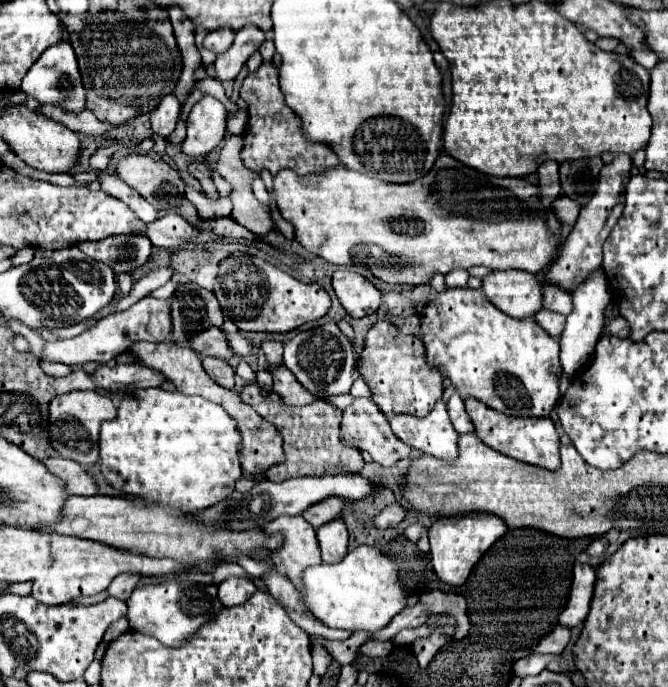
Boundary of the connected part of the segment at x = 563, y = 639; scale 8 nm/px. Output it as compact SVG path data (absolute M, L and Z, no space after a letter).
M555 626L553 632L549 632L547 636L543 636L543 640L539 640L539 644L527 652L515 652L513 660L519 660L531 652L537 652L537 654L561 654L565 650L565 646L569 644L569 638L571 638L571 630L569 628L563 628L563 626Z

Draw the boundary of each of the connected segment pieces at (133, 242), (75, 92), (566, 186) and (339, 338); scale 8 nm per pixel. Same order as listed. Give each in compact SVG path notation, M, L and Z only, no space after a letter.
M109 236L99 242L81 242L79 248L89 258L111 264L115 274L133 272L151 256L151 242L145 236Z
M63 40L47 48L41 54L41 58L31 66L31 70L25 74L21 90L39 100L41 104L61 104L67 112L81 112L85 108L85 88L81 84L81 74L71 42Z
M587 158L587 160L573 160L559 166L561 174L561 194L575 200L577 204L585 206L597 188L597 178L603 168L601 158Z
M329 322L321 328L299 332L295 338L291 338L285 344L285 366L313 394L319 394L319 396L345 394L353 384L355 360L351 354L353 354L351 342L343 336L343 332L337 328L335 322Z

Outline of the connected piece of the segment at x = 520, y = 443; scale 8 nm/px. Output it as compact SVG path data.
M467 398L465 408L467 408L467 414L471 416L471 420L475 424L475 434L479 436L479 440L483 444L491 446L493 450L497 450L505 456L511 456L519 462L533 464L533 466L539 466L539 468L557 470L561 466L559 434L557 434L557 428L555 428L551 418L515 418L515 416L507 416L503 412L497 412L497 410L489 408L487 404L479 402L477 398Z

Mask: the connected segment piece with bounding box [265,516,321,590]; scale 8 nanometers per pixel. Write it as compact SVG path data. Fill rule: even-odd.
M279 516L277 520L265 524L265 532L281 532L285 536L285 544L273 552L271 560L275 568L279 568L279 572L283 572L283 576L287 576L299 590L299 576L303 576L305 568L321 564L321 552L313 526L301 516Z

